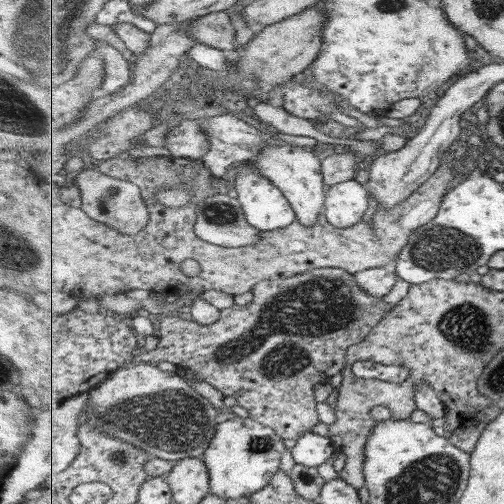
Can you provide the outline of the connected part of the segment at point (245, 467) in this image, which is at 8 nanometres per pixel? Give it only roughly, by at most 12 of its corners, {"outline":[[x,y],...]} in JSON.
{"outline":[[250,417],[217,426],[211,492],[245,500],[281,471],[285,439]]}

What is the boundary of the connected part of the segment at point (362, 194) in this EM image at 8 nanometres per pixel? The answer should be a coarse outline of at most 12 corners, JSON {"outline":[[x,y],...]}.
{"outline":[[353,179],[331,185],[325,216],[355,228],[371,206],[369,190]]}

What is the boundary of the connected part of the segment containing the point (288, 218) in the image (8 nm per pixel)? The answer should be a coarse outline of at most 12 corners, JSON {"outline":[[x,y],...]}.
{"outline":[[245,165],[234,184],[251,226],[296,221],[285,193]]}

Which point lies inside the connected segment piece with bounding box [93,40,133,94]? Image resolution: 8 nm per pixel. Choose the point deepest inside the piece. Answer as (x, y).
(119, 73)

